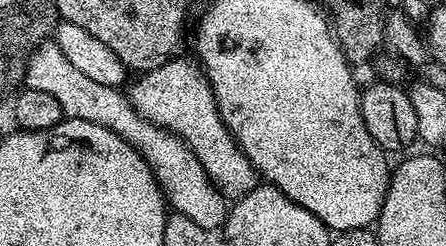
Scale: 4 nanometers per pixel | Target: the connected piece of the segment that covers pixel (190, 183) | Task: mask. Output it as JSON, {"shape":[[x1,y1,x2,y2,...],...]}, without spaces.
{"shape":[[55,43,47,44,40,44,27,60,26,88,33,91,46,91,49,95,53,95,53,99,61,103,64,118,97,123,119,137,125,138,155,172,155,178,163,188,163,196,174,212,193,219,193,222,205,230,222,230,229,212,228,198,223,197,221,191,217,191,209,175,205,175,205,167,201,167,201,159,193,155,188,145,175,133,146,121,135,110,122,88,105,86,89,79,84,72,77,71,77,68,69,63]]}

